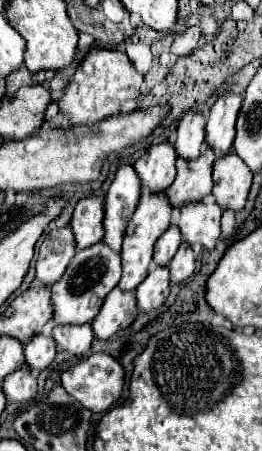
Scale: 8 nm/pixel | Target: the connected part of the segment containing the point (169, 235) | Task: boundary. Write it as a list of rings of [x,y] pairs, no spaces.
[[[176,225],[168,227],[168,231],[156,241],[156,247],[154,247],[154,263],[158,267],[166,267],[170,263],[170,259],[176,255],[180,243],[182,243],[180,229]]]

